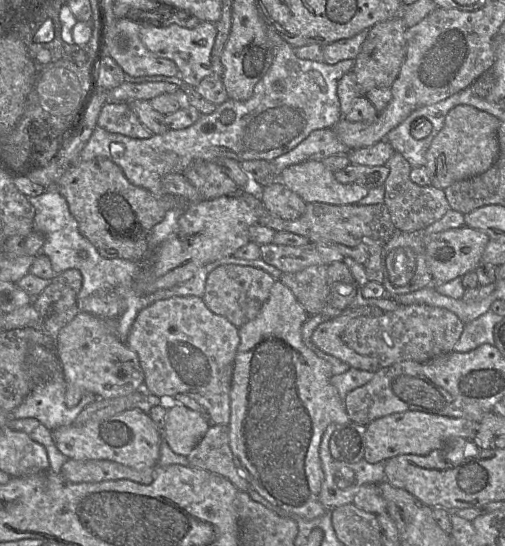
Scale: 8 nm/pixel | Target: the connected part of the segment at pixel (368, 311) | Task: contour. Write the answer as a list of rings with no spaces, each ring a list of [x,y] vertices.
[[[364,306],[344,311],[341,316],[318,325],[311,336],[312,342],[324,353],[347,363],[350,368],[375,373],[381,368],[378,360],[370,356],[360,355],[345,345],[342,341],[342,332],[354,318],[359,316],[380,317],[383,314],[384,311],[376,306]]]

